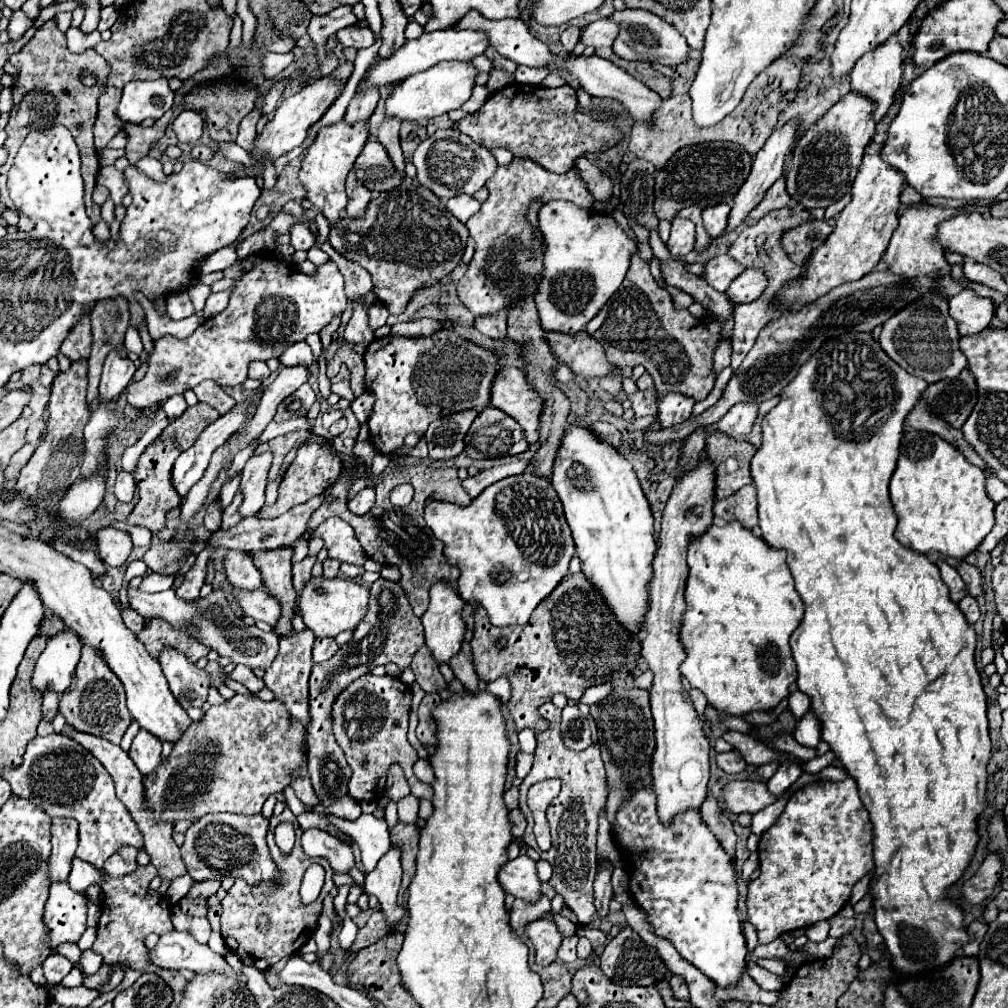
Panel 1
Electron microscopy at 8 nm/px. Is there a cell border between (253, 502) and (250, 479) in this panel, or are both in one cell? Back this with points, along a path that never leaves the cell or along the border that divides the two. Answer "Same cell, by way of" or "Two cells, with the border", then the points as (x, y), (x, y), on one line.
Same cell, by way of (250, 491)

